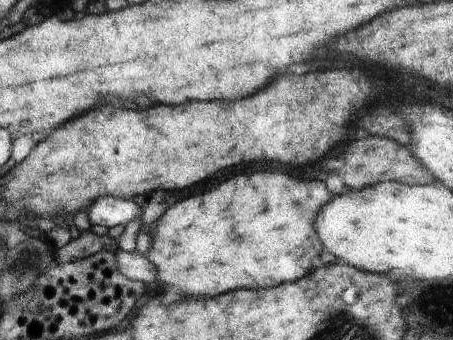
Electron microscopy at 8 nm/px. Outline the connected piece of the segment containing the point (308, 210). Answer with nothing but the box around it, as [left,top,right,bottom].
[145,172,333,298]

